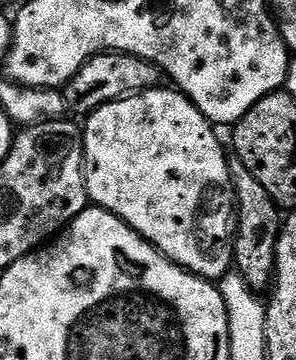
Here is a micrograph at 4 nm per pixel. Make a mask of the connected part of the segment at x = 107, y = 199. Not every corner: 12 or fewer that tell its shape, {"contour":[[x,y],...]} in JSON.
{"contour":[[179,90],[87,116],[84,184],[172,263],[233,270],[236,190]]}

